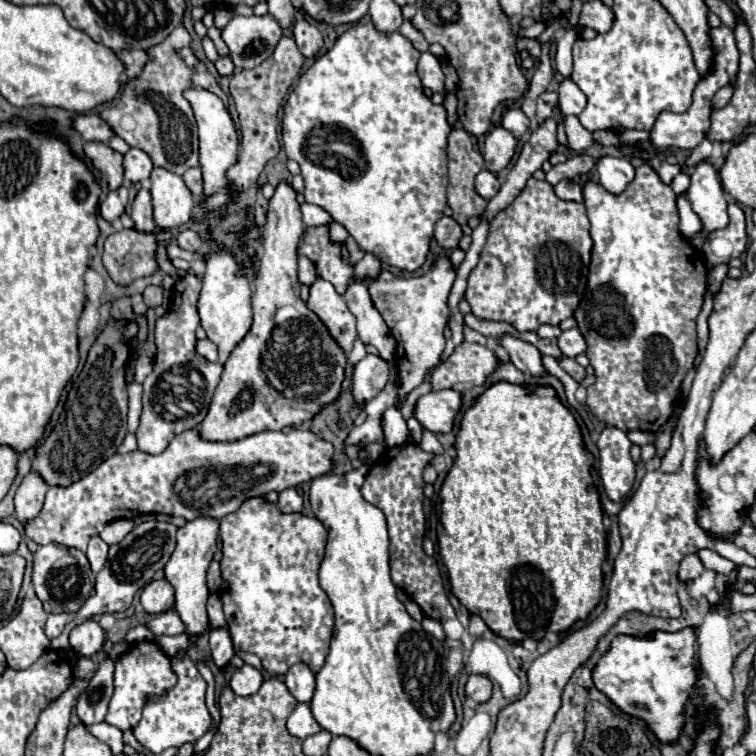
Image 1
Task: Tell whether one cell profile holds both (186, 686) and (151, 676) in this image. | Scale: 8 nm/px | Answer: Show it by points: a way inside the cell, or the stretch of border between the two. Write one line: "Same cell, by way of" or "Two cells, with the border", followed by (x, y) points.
Two cells, with the border (132, 729), (140, 721), (146, 698), (149, 695), (160, 695), (176, 684), (177, 676), (172, 670), (171, 659)

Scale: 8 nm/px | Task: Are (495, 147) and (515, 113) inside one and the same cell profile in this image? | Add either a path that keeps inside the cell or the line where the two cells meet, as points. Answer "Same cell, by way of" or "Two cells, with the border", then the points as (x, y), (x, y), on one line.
Two cells, with the border (499, 123), (519, 139)

